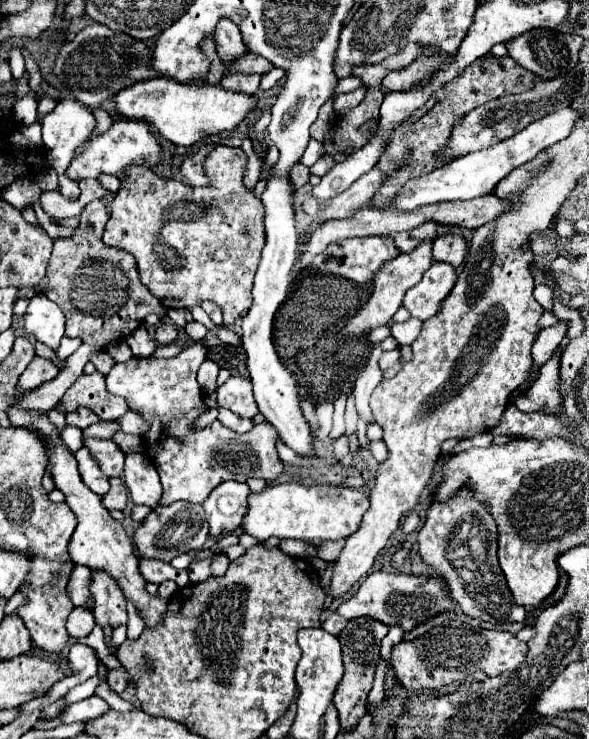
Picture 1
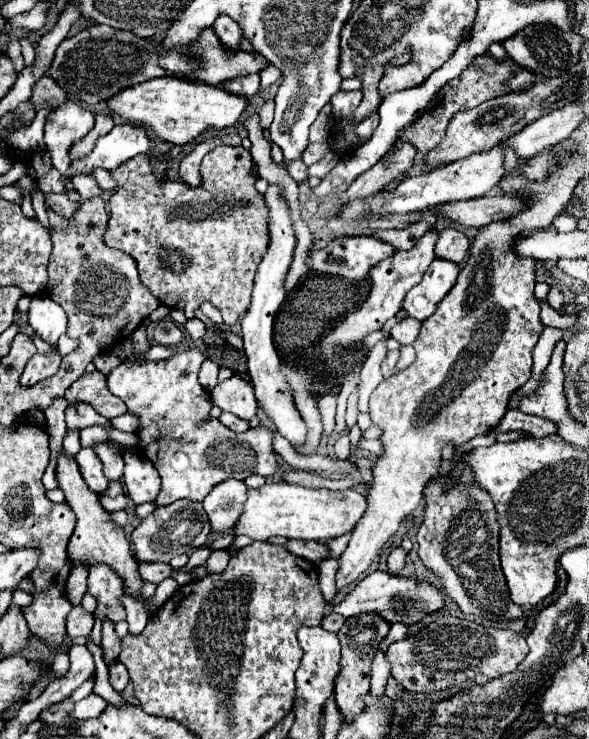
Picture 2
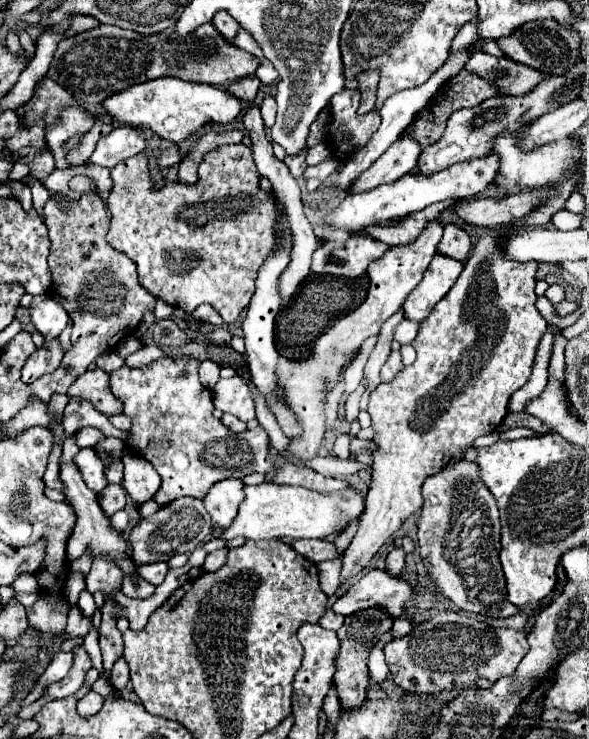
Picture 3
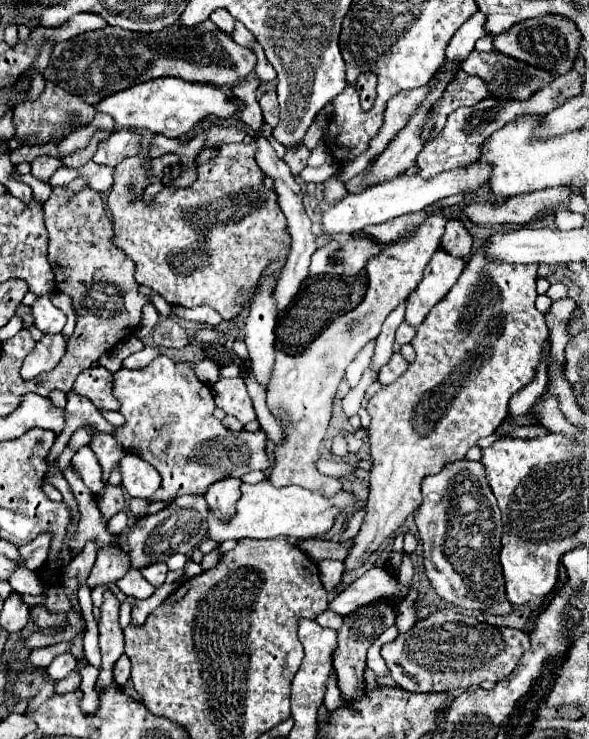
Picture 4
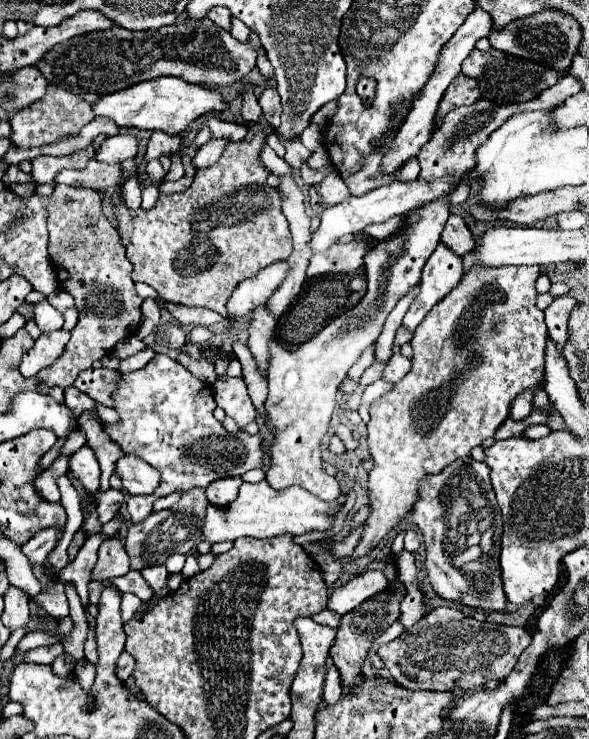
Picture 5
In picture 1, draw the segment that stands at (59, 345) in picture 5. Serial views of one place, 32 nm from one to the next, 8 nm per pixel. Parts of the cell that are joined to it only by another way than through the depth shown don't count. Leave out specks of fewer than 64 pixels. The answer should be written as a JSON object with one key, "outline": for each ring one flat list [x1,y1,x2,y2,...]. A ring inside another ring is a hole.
{"outline":[[34,356,34,360,28,364,28,368,24,370,24,374,20,376,18,380,18,386,16,386,16,400,14,404,8,408,8,418,10,418,10,426,14,428,26,428,26,430,32,430,36,432,44,444,46,444,46,454,48,454,48,464,46,464,46,472,52,476,54,484,58,490,64,492,66,496,66,504,72,508,72,512,76,514,78,518,78,526,74,530,74,536,70,540,70,558,74,564,82,564,82,566,88,566,90,570,104,570,106,574,110,574,110,578,116,580,118,588,122,590,124,598,130,600,142,620,144,620,144,626,146,628,152,628,156,624,160,624,164,620,164,612,166,612,166,606,168,606,168,598,162,598,158,594,148,594,146,592,146,580,140,576,140,570,138,570,138,556,134,552,134,544,132,540,126,536,124,528,120,522,116,522,110,512,104,508,102,504,102,498,96,496,82,480,80,480,80,474,78,474,78,466,76,466,76,458,74,454,66,448,66,444,62,442,62,438,58,436,56,432,56,426,48,420,48,412,40,412,40,410,24,410,24,408,18,408,18,402,22,400,24,394,32,392,34,388,54,380,58,374,58,368,46,360,46,358,40,358,40,356]]}

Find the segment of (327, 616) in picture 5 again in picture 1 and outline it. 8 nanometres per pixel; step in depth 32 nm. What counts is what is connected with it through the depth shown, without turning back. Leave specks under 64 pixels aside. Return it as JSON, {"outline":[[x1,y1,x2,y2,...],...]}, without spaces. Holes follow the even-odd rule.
{"outline":[[332,612,330,616,328,616,328,620,322,624,322,628,326,630,326,632,330,632,330,634,334,634,334,636,338,636,344,628,346,628,346,620,342,618,342,616,338,616,336,612]]}

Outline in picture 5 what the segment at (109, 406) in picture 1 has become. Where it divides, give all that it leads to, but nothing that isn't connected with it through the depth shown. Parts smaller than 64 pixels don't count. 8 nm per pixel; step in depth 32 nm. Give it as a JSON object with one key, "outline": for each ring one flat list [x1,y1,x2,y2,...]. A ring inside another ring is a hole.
{"outline":[[88,368,80,372,74,386,88,394,96,404,112,408,112,392,118,382,118,372,108,368]]}

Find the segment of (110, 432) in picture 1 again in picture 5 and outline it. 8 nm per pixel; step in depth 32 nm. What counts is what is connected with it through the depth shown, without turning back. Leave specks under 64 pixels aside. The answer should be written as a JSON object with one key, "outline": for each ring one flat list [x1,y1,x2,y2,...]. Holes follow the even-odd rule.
{"outline":[[76,430,76,432,72,432,68,436,68,440,66,440,64,448,62,448,62,454,74,454,84,444,86,444,86,434,82,430]]}

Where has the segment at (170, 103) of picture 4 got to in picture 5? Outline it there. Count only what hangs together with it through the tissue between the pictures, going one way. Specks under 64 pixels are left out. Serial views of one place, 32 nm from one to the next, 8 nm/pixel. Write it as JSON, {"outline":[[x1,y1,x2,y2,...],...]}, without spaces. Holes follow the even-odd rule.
{"outline":[[156,78,144,84,126,88,124,92,114,92,100,98,94,106,96,116,108,116,120,128,138,128,138,130,162,130,168,136,184,134,190,124,204,116,206,112,222,114,226,110,224,98,218,90,200,84,188,84,180,78]]}

